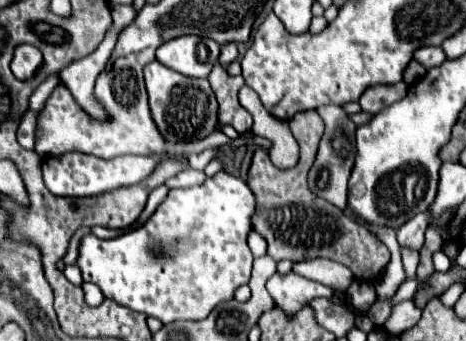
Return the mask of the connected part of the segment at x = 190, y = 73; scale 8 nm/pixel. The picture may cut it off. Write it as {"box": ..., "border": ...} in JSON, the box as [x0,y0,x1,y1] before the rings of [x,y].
{"box":[157,35,219,77],"border":[[[185,35],[163,43],[157,49],[157,61],[187,77],[209,77],[219,59],[219,45],[213,39]]]}

